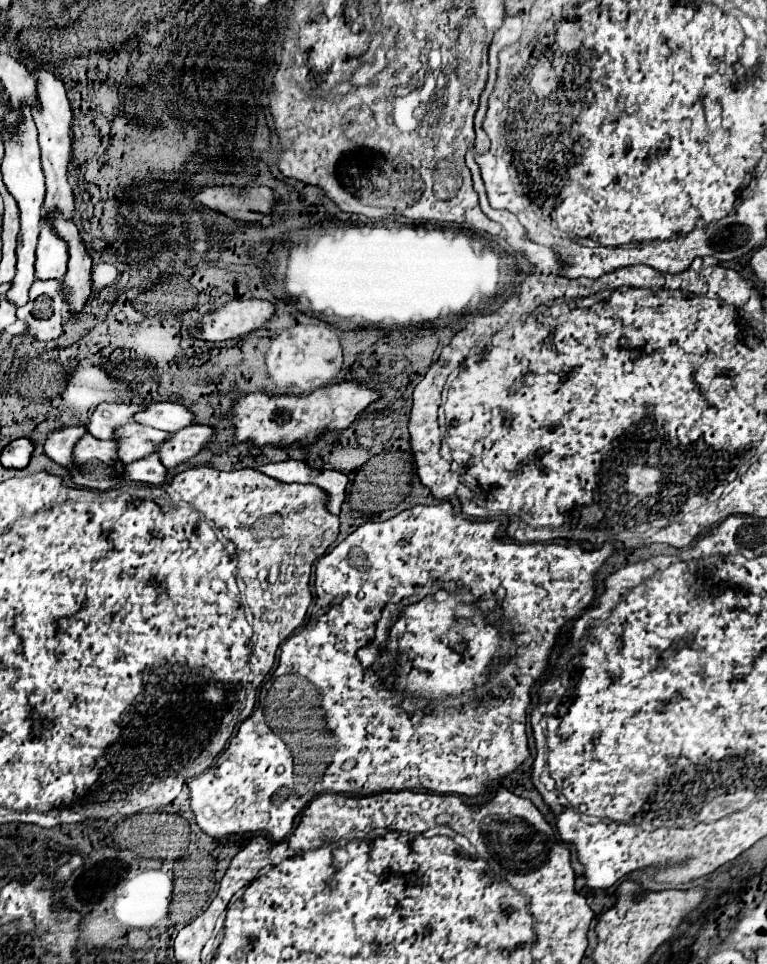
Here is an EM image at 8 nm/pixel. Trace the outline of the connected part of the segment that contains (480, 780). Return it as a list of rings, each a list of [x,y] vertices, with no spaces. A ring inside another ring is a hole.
[[[444,501],[440,505],[416,505],[410,507],[402,513],[398,513],[396,517],[382,521],[382,523],[366,523],[362,527],[358,527],[352,535],[348,535],[342,543],[338,543],[330,553],[328,559],[318,559],[316,561],[316,605],[310,611],[308,621],[298,629],[298,633],[294,633],[290,639],[284,641],[282,649],[280,649],[280,657],[278,657],[278,667],[272,671],[272,675],[266,679],[266,683],[262,683],[260,689],[260,697],[258,697],[258,707],[254,709],[254,713],[240,725],[236,737],[230,741],[228,749],[224,753],[218,755],[218,759],[212,763],[210,769],[206,769],[202,775],[194,777],[188,787],[190,787],[190,807],[192,813],[196,817],[196,823],[200,825],[200,829],[204,833],[208,833],[210,837],[224,837],[228,833],[246,833],[246,831],[264,831],[268,833],[274,841],[282,841],[294,827],[294,817],[300,813],[300,809],[306,807],[308,801],[312,801],[316,795],[320,793],[352,793],[352,795],[372,795],[372,793],[380,793],[380,791],[402,791],[402,789],[410,789],[410,791],[432,791],[432,793],[458,793],[458,795],[466,795],[466,797],[478,797],[478,795],[488,795],[488,783],[498,779],[498,777],[506,777],[510,775],[528,755],[528,737],[526,737],[526,709],[530,705],[530,689],[534,685],[534,681],[538,681],[538,677],[544,673],[546,663],[548,663],[548,655],[556,643],[556,637],[560,633],[560,629],[574,617],[580,617],[580,613],[584,613],[584,609],[594,601],[594,575],[596,571],[604,565],[604,561],[614,555],[614,547],[612,545],[604,545],[602,549],[596,551],[584,551],[580,545],[556,545],[556,543],[510,543],[502,537],[498,537],[498,523],[496,521],[468,521],[464,519],[464,515],[460,515],[454,505],[450,501]],[[426,579],[432,581],[456,581],[460,587],[466,587],[468,591],[472,591],[474,599],[488,599],[496,593],[496,589],[500,585],[504,585],[506,589],[506,597],[504,603],[498,603],[500,611],[494,611],[490,617],[492,619],[500,619],[504,629],[510,631],[510,635],[514,637],[516,649],[510,655],[504,655],[504,663],[508,663],[510,659],[514,659],[514,663],[518,665],[518,671],[514,673],[516,677],[516,687],[508,689],[508,687],[500,687],[494,685],[486,695],[482,695],[480,701],[472,701],[466,705],[438,705],[434,709],[416,709],[414,713],[406,715],[406,711],[402,711],[402,702],[405,695],[398,696],[398,691],[395,688],[387,689],[382,687],[387,678],[379,676],[383,668],[381,662],[375,662],[368,669],[362,667],[362,663],[356,657],[356,651],[366,647],[372,639],[374,639],[374,631],[376,631],[376,623],[380,619],[382,609],[388,603],[400,603],[402,599],[414,595],[414,587],[416,585],[426,585]],[[348,759],[356,759],[356,767],[350,771],[344,771],[342,765]]]

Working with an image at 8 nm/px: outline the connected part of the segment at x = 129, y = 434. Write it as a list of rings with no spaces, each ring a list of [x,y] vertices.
[[[126,423],[118,427],[114,441],[116,441],[116,459],[120,463],[132,463],[136,459],[142,459],[156,451],[156,445],[160,445],[168,437],[166,431],[158,431],[154,427],[146,427],[140,423]]]

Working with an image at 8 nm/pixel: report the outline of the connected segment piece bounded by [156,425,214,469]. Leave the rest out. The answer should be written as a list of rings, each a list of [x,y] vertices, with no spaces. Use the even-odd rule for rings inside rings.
[[[190,425],[190,427],[184,427],[182,431],[170,433],[170,439],[166,439],[166,443],[162,443],[162,447],[158,447],[156,453],[162,459],[162,465],[170,469],[170,467],[176,467],[178,463],[192,459],[202,447],[206,447],[212,435],[214,435],[212,427]]]

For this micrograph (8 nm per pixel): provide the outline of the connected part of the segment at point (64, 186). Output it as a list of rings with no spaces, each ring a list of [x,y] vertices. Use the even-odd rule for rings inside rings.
[[[36,67],[32,71],[36,79],[36,95],[38,95],[38,105],[32,107],[32,117],[38,127],[38,143],[40,143],[40,153],[42,153],[42,169],[46,175],[46,201],[44,201],[44,211],[60,209],[64,216],[72,219],[74,213],[74,193],[68,183],[68,163],[72,157],[72,111],[70,103],[66,97],[64,83],[44,67]]]

